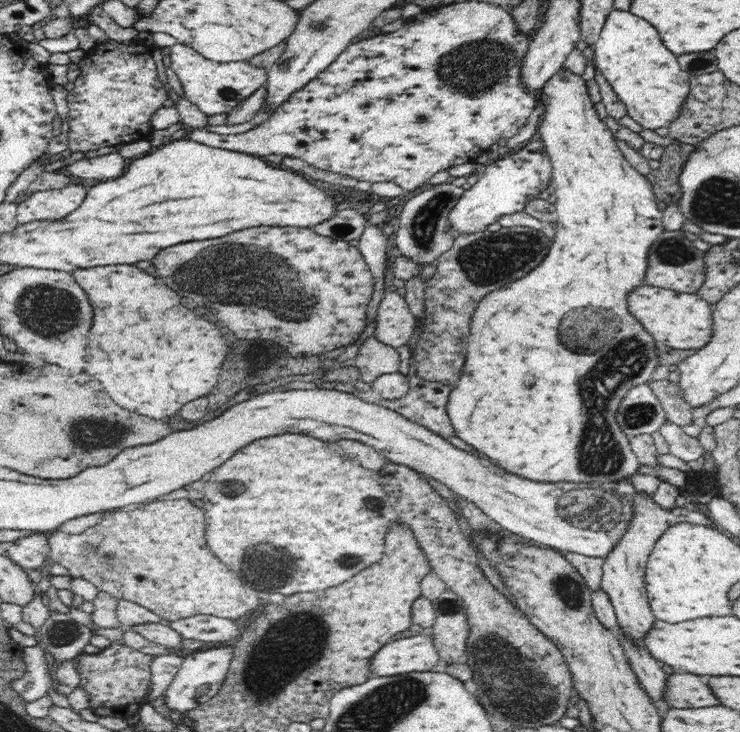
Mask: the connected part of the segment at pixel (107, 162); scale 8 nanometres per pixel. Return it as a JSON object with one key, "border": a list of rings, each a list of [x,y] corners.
{"border":[[[118,152],[95,158],[83,158],[67,167],[66,174],[76,181],[92,184],[118,178],[126,170],[125,158]]]}

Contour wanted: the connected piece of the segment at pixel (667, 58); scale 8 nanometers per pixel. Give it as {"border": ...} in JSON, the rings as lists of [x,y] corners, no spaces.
{"border":[[[612,10],[602,27],[599,39],[592,48],[595,69],[604,75],[619,100],[624,103],[626,115],[637,122],[642,130],[655,131],[657,128],[667,127],[681,115],[681,108],[688,101],[690,76],[682,70],[678,57],[664,46],[652,24],[632,15],[630,11]]]}

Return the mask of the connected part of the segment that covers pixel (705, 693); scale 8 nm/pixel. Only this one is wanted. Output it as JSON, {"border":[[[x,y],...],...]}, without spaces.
{"border":[[[672,674],[667,686],[664,696],[672,709],[704,708],[721,704],[709,685],[700,682],[700,676],[696,674]]]}

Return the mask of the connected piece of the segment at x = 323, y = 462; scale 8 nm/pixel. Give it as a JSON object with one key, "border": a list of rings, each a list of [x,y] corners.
{"border":[[[282,434],[255,440],[215,468],[203,492],[206,542],[210,550],[252,589],[258,592],[277,591],[285,595],[282,603],[277,604],[280,608],[288,608],[292,604],[290,599],[293,595],[323,591],[346,582],[360,570],[379,562],[383,558],[382,554],[385,554],[384,536],[390,522],[378,508],[368,506],[368,492],[374,492],[374,496],[382,496],[378,473],[362,468],[336,442],[320,442],[316,438],[298,434]]]}

